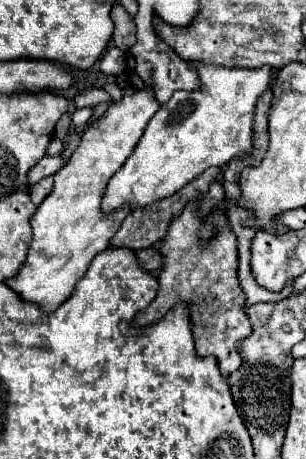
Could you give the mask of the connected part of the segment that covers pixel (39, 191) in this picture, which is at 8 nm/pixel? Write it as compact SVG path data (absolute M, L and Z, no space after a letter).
M50 176L44 178L44 180L40 180L38 184L30 186L30 198L32 198L32 202L34 202L36 206L40 206L42 200L44 200L50 192L52 192L52 178L50 178Z

